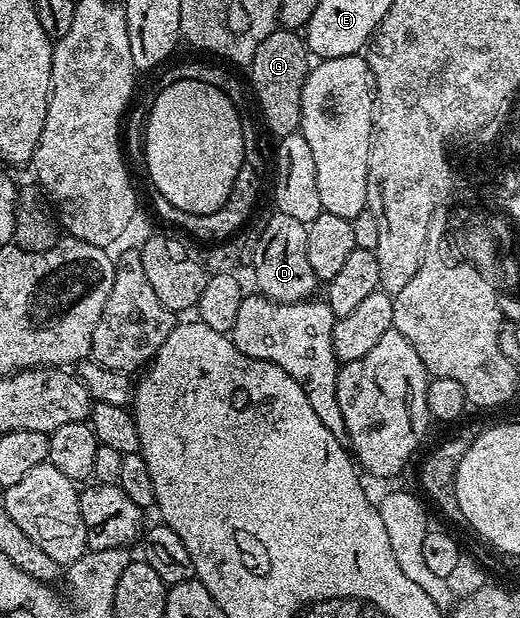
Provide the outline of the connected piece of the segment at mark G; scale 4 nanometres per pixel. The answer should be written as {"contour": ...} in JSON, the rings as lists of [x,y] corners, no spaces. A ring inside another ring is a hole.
{"contour":[[[278,29],[259,41],[259,49],[255,49],[255,57],[247,65],[249,79],[253,82],[253,95],[261,106],[260,118],[263,120],[264,130],[266,127],[273,137],[298,134],[303,85],[311,70],[309,59],[311,60],[311,52],[298,32]]]}

